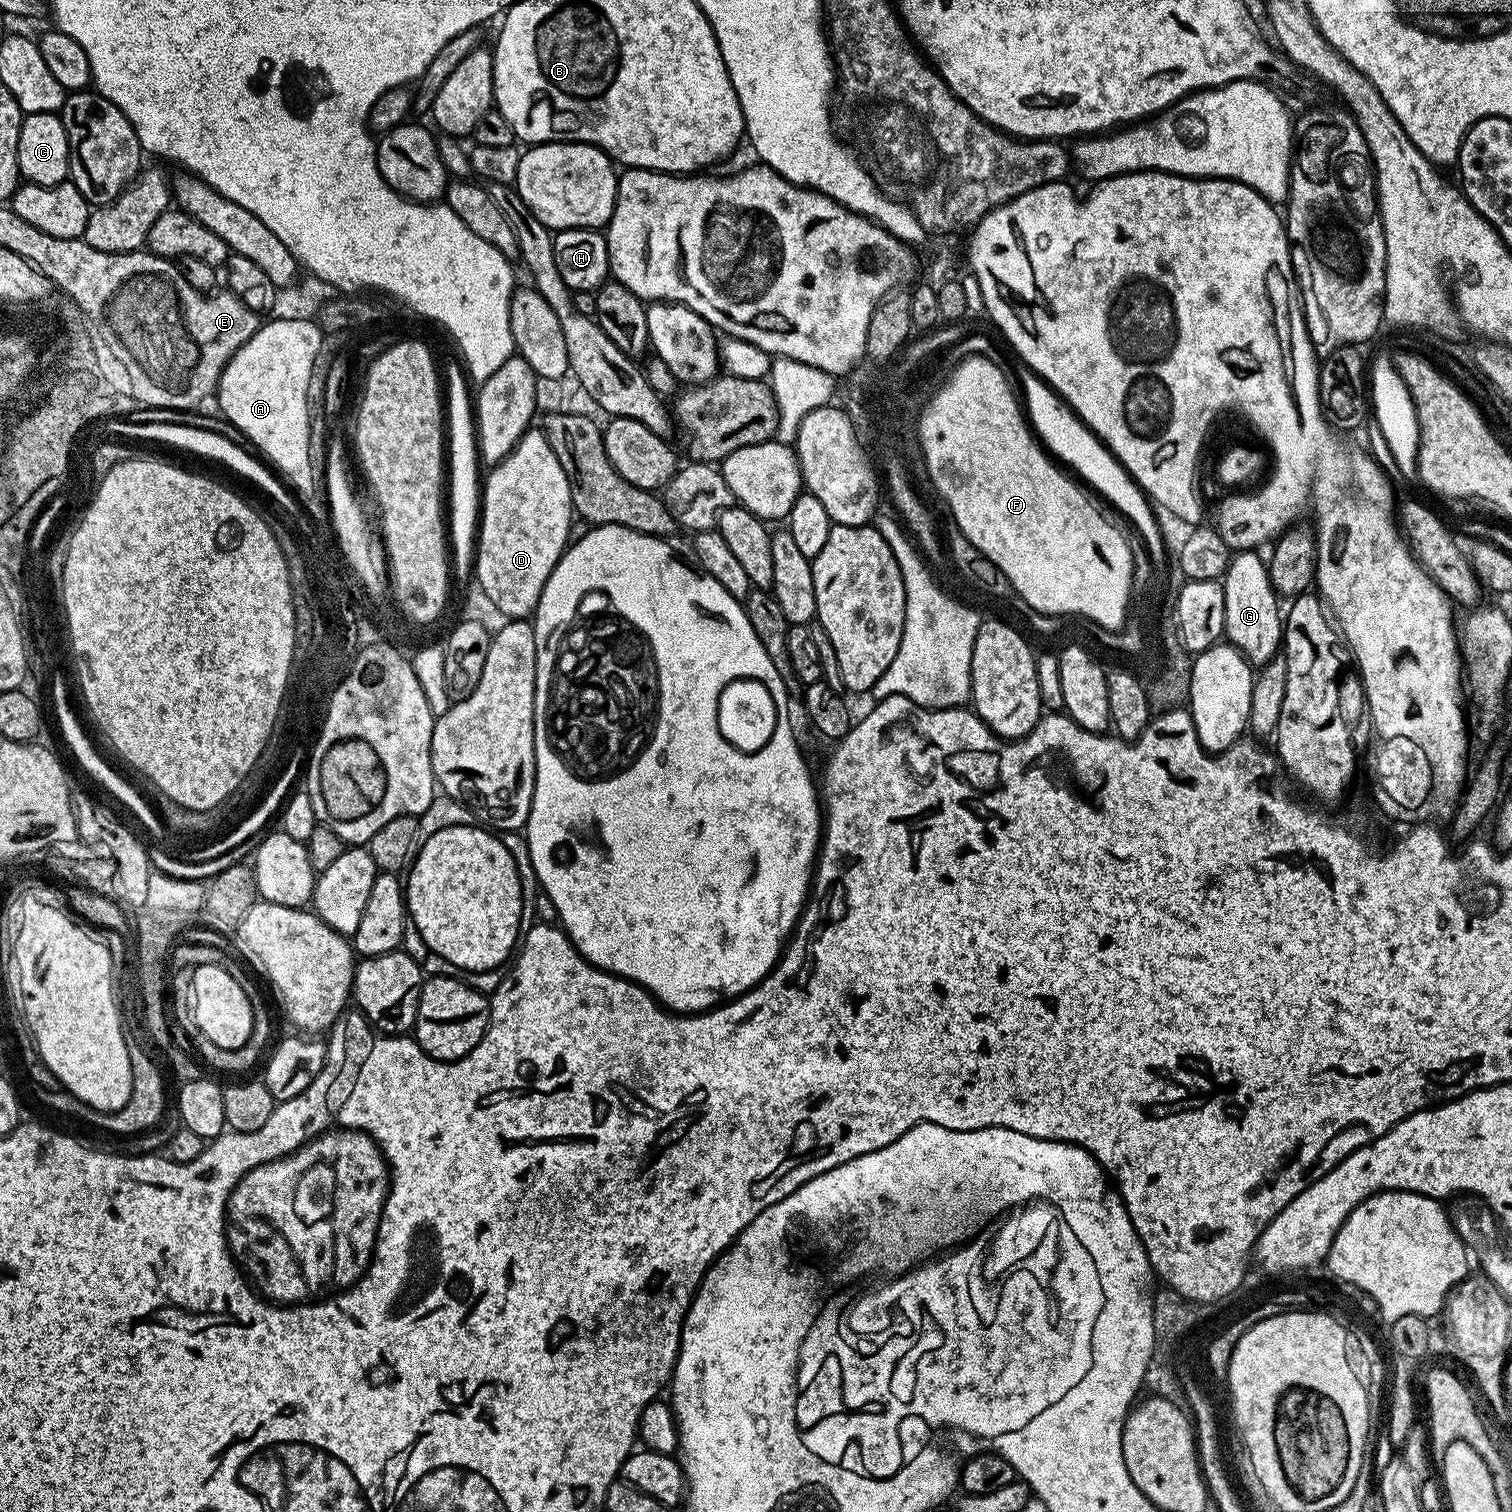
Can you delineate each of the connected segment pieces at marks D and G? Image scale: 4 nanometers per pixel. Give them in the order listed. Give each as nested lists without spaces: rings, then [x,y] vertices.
[[[540,430],[525,432],[512,447],[512,453],[489,472],[492,473],[488,481],[482,484],[482,515],[478,520],[478,543],[474,548],[474,580],[480,583],[489,602],[504,618],[528,618],[535,613],[550,574],[570,544],[568,531],[574,521],[570,482],[566,482],[566,470],[562,470],[562,462],[558,462],[550,442]]]
[[[1240,550],[1228,561],[1222,583],[1224,586],[1224,636],[1253,666],[1269,664],[1282,648],[1284,626],[1282,604],[1268,577],[1268,566],[1252,550]]]

